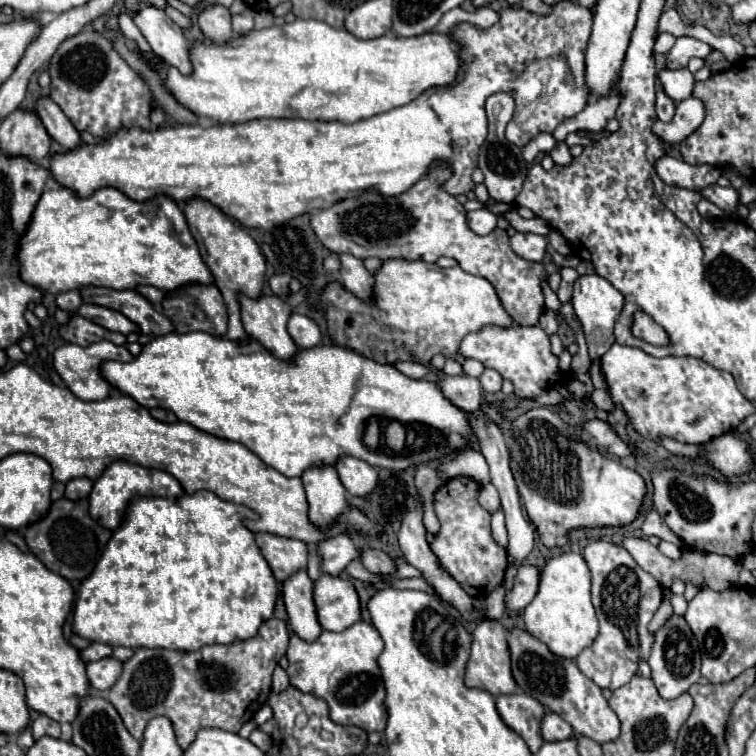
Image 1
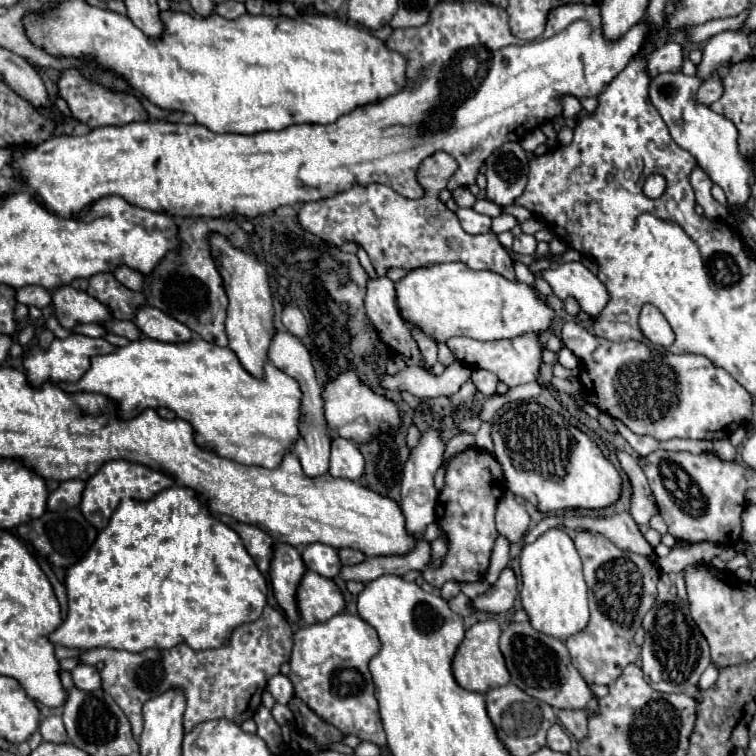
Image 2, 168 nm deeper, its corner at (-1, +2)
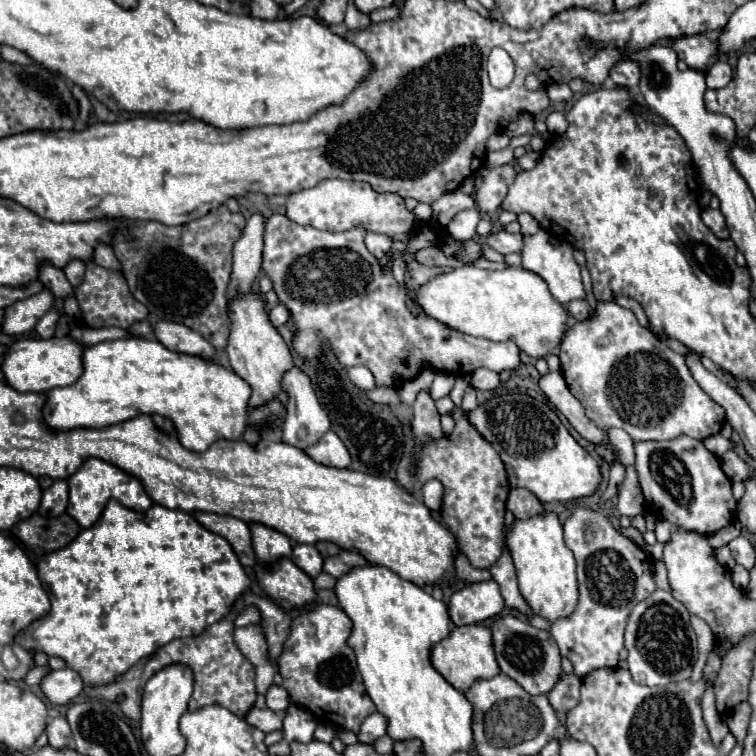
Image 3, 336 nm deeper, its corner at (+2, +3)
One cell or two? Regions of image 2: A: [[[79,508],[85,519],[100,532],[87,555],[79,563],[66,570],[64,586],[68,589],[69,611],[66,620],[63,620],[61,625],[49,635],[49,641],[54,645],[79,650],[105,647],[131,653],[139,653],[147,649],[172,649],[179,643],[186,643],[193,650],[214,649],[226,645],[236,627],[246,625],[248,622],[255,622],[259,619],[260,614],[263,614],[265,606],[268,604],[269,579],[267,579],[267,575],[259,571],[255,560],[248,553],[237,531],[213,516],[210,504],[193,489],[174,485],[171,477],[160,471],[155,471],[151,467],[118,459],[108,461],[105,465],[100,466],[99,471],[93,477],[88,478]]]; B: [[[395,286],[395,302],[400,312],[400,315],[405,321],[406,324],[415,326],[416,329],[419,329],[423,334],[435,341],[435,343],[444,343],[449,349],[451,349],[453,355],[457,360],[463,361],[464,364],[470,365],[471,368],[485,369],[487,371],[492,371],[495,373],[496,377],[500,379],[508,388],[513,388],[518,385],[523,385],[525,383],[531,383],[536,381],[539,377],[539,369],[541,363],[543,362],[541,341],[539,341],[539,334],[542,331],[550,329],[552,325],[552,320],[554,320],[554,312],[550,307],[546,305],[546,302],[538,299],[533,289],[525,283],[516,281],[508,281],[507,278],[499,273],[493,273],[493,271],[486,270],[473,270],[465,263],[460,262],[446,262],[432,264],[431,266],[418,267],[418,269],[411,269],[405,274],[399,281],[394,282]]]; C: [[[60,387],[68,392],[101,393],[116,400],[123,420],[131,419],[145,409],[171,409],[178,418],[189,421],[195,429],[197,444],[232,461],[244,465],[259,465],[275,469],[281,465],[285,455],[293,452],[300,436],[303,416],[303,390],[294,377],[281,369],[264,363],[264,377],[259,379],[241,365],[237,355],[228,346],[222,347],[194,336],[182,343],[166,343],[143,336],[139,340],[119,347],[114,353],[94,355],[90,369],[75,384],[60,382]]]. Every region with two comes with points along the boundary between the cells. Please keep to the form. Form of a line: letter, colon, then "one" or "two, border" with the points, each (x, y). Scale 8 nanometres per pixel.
A: two, border (174, 485), (163, 488), (146, 500), (125, 496), (114, 509), (106, 525), (100, 530)
B: two, border (538, 334), (524, 332), (512, 338), (495, 340), (479, 340), (457, 335), (445, 343)
C: one

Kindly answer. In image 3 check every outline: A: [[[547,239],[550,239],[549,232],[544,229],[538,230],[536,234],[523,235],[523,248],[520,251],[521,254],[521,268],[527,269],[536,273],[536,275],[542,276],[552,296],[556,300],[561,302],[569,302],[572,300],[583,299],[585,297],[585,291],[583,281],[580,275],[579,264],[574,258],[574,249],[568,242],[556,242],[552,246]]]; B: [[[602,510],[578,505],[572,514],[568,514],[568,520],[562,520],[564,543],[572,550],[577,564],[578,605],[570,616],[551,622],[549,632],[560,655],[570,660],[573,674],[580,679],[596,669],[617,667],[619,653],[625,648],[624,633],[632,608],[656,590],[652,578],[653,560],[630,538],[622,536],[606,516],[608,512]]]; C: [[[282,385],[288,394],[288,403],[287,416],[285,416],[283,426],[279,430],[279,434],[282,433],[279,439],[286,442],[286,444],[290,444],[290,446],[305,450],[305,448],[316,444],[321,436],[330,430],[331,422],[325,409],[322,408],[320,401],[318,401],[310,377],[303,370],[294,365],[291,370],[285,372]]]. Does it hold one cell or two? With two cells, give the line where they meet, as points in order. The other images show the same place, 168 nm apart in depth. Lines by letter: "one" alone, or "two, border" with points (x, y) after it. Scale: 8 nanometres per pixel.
A: one
B: one
C: one

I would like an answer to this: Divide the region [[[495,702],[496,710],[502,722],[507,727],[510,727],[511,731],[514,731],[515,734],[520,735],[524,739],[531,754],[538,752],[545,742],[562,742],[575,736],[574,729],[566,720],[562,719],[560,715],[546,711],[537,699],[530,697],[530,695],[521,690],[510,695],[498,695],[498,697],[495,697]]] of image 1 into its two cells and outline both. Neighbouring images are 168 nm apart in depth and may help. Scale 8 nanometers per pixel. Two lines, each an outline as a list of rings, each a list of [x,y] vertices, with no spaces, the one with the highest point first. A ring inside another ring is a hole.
[[[518,690],[510,695],[495,697],[496,710],[502,722],[524,739],[526,746],[535,754],[544,742],[541,726],[546,709],[527,693]]]
[[[546,711],[541,726],[544,742],[562,742],[575,736],[574,729],[560,715]]]

